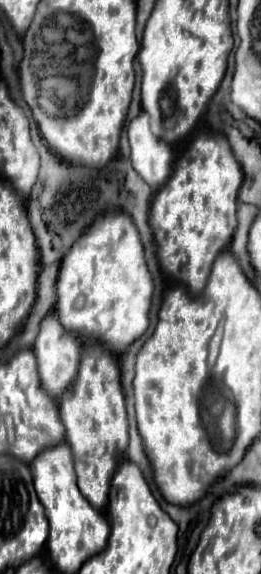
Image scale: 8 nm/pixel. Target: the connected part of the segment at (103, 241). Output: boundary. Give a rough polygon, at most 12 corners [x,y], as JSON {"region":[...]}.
{"region":[[123,210],[99,216],[57,278],[59,322],[121,354],[153,280]]}

